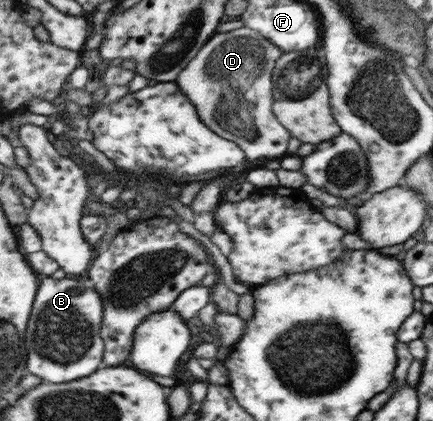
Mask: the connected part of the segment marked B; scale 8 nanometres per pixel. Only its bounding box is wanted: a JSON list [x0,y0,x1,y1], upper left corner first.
[28,275,102,383]

